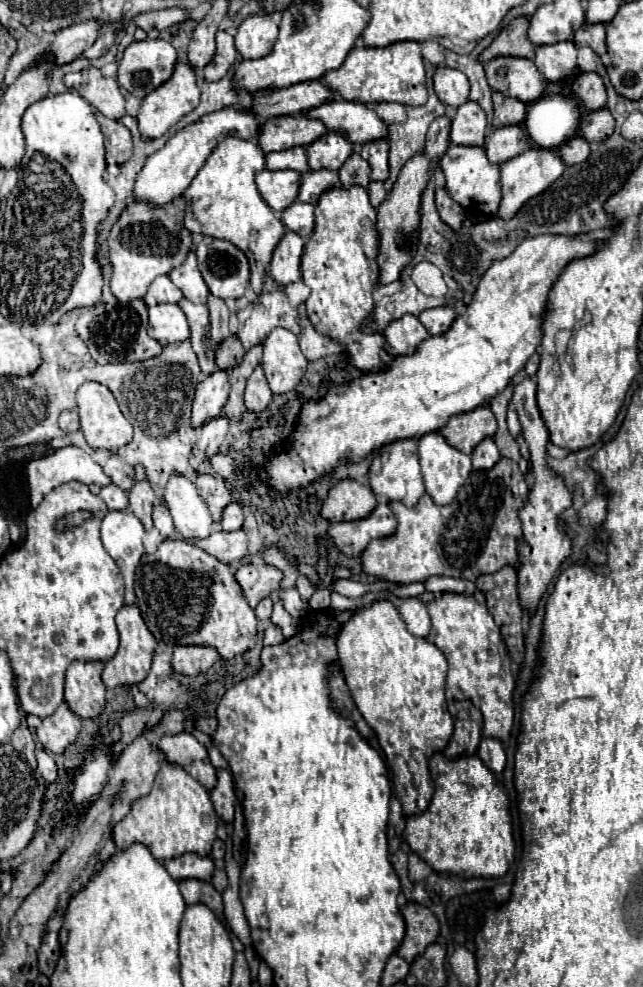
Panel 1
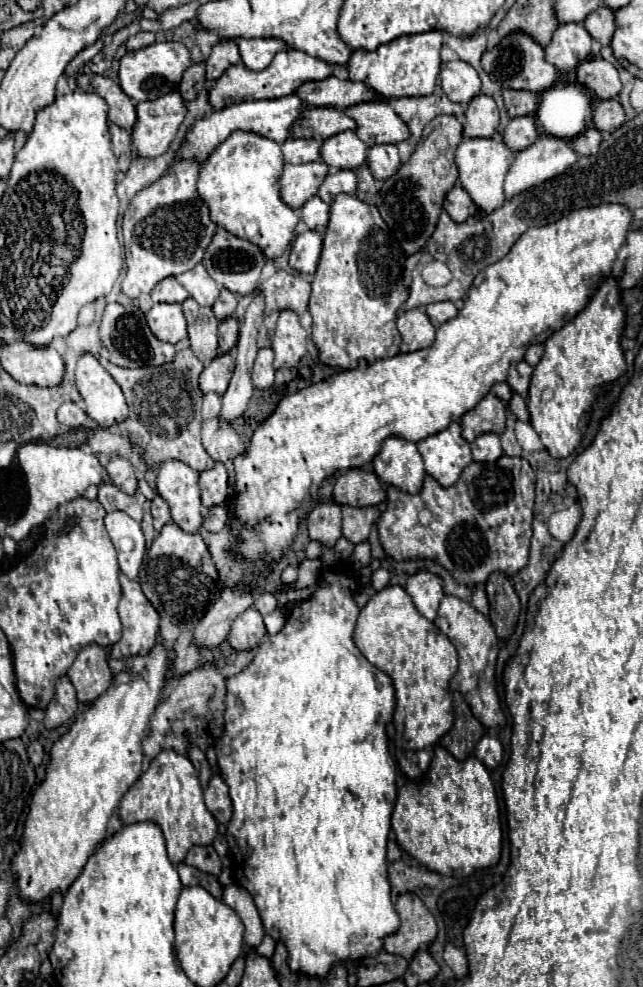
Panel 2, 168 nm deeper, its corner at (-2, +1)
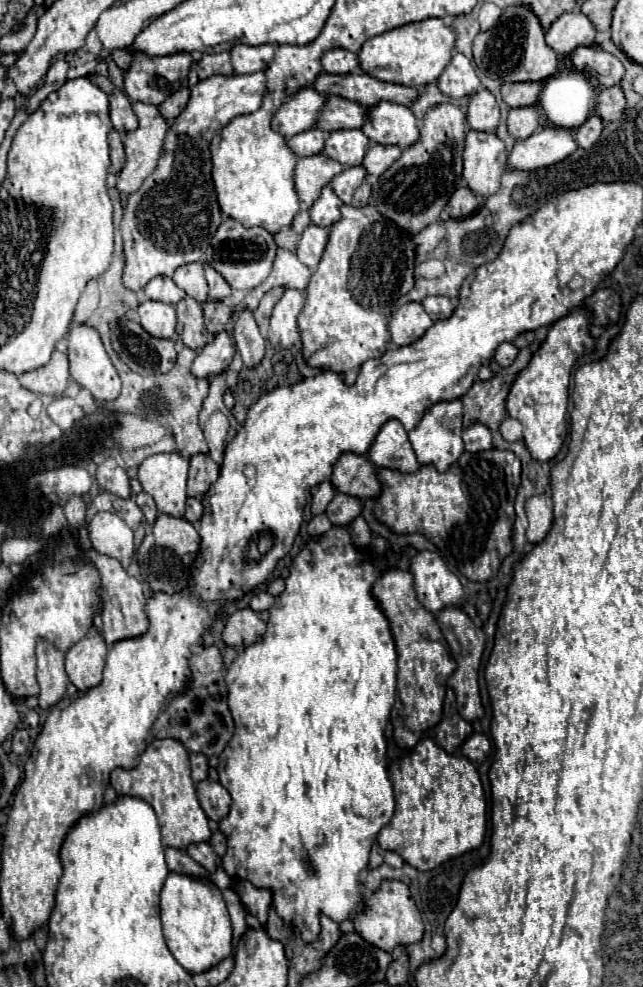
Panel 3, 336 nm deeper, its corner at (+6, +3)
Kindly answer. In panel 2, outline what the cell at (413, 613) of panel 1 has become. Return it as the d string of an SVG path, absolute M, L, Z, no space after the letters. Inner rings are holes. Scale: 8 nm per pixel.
M417 571L407 579L407 591L419 613L433 621L439 609L439 599L445 597L443 579L431 571Z

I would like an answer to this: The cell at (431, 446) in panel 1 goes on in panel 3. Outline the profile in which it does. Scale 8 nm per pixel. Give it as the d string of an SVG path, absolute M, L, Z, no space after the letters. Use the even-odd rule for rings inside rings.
M459 399L451 401L451 403L437 403L429 409L429 413L421 419L417 429L413 429L409 433L409 441L411 441L413 451L415 451L421 465L431 463L439 471L447 471L447 467L451 467L451 463L455 463L455 459L459 459L459 455L463 453L461 419L463 419L463 405Z

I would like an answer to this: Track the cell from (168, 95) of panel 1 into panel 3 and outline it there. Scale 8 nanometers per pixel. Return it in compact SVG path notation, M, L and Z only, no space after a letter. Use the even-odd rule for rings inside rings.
M133 103L133 111L135 111L135 115L139 119L139 127L125 135L125 155L127 155L127 161L125 161L125 167L119 173L119 179L117 179L117 189L121 191L123 203L125 203L127 195L137 191L141 187L143 179L147 175L151 175L151 171L155 169L155 163L157 163L161 147L163 147L163 139L165 139L165 135L169 131L167 119L163 119L163 115L159 115L159 109L155 105Z

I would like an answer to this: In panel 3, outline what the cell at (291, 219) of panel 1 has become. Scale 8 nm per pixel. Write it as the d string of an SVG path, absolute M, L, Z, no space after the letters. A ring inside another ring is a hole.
M323 187L319 199L309 207L311 223L317 227L331 227L335 221L339 221L341 205L341 199L331 191L331 187Z

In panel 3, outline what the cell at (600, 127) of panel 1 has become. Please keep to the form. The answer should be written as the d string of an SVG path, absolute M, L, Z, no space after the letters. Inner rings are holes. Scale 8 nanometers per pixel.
M619 85L603 89L599 93L595 113L603 119L603 123L611 123L611 121L621 119L623 109L625 109L625 95L623 95L623 91L621 91Z

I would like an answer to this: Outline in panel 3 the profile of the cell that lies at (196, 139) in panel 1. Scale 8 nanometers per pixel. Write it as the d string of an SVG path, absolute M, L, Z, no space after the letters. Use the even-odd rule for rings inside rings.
M303 87L291 99L287 99L279 107L279 111L275 111L271 127L275 127L275 131L279 131L279 135L283 135L285 139L291 139L301 131L313 129L323 101L325 97L319 95L313 87Z

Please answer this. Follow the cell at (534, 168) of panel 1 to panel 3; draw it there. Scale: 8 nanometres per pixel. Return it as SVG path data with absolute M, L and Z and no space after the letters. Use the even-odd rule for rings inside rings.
M545 127L531 137L517 141L507 159L509 171L533 171L563 161L577 149L571 129Z

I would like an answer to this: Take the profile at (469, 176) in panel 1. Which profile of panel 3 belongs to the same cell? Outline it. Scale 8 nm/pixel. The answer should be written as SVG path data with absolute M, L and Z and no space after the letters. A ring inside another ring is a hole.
M467 131L463 151L463 179L477 197L487 199L497 193L505 163L507 149L495 133Z

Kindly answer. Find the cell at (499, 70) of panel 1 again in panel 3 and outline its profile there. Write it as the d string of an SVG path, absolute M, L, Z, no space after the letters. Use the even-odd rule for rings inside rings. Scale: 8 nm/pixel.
M511 5L501 15L499 23L485 33L479 33L473 43L473 59L483 75L501 83L545 81L557 71L557 55L545 43L545 33L539 19L523 5Z

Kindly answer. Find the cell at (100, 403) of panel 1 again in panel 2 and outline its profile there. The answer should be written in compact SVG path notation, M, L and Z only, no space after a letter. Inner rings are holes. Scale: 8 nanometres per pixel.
M83 353L77 361L77 389L85 401L85 413L101 427L127 419L129 409L121 387L91 353Z

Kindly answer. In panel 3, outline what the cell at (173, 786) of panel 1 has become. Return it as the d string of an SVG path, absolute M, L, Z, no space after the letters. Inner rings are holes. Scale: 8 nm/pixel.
M155 739L147 745L135 769L115 769L111 773L111 787L117 791L119 797L139 797L155 809L163 847L185 849L191 843L209 841L211 837L207 815L199 805L195 783L191 781L189 773L189 755L185 747L175 739Z

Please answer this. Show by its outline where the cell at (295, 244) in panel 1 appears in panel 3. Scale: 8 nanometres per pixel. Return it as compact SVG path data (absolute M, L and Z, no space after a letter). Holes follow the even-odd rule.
M309 225L301 233L301 241L299 241L299 247L297 247L297 259L301 263L305 263L309 269L313 269L319 263L323 249L327 245L327 235L329 235L327 229L315 227L315 225Z

